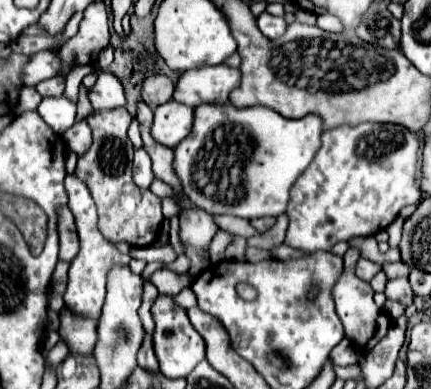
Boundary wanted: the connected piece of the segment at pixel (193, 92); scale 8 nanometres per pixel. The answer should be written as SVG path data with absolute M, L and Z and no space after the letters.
M227 65L191 69L179 77L173 99L193 109L203 103L225 105L229 103L229 93L239 85L239 81L241 71Z

